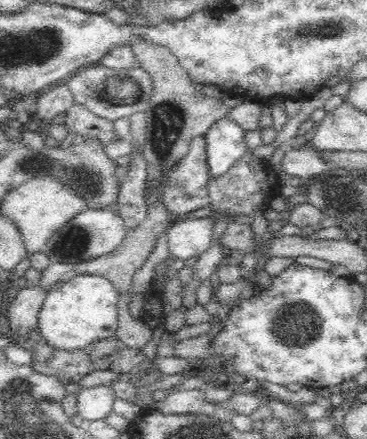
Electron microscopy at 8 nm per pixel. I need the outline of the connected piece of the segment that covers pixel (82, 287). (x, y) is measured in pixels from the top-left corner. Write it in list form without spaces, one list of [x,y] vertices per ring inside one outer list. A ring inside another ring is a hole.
[[[77,274],[66,279],[57,290],[50,290],[38,314],[38,330],[57,348],[77,350],[107,335],[115,336],[118,327],[119,289],[111,279],[99,274]]]

